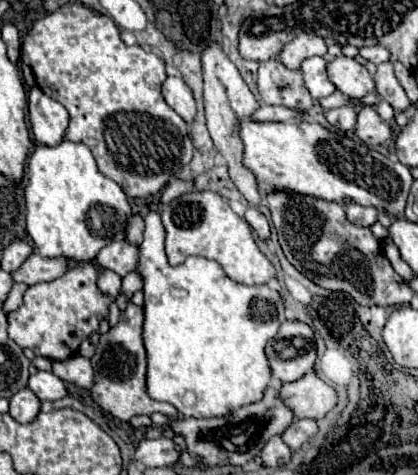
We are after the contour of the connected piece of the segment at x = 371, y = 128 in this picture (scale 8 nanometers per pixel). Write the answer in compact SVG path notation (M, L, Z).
M362 106L358 112L358 124L356 124L356 134L362 142L370 146L386 144L392 138L392 128L388 122L384 122L374 106Z

